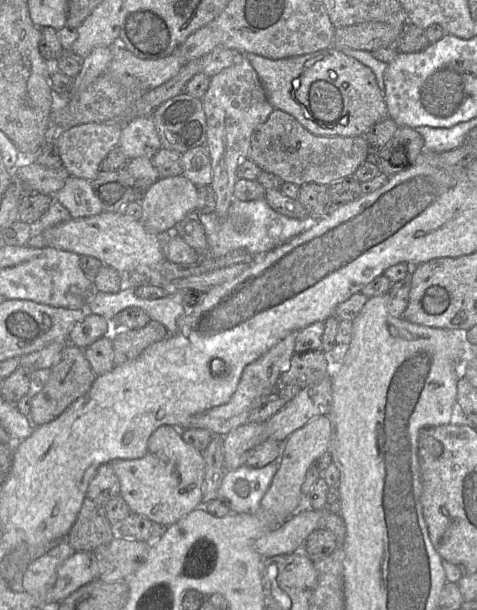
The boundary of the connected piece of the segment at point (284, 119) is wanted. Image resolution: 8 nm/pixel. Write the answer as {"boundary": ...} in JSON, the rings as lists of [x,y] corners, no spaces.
{"boundary":[[[274,109],[267,121],[253,133],[249,159],[262,171],[280,177],[284,182],[298,186],[318,183],[329,186],[347,176],[353,176],[366,161],[369,144],[364,136],[324,137],[305,129],[293,116]]]}

